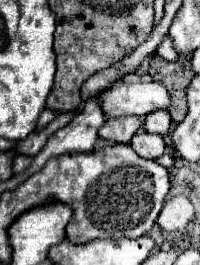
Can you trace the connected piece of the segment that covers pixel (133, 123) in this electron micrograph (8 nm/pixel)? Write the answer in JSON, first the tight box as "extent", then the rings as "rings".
{"extent":[101,116,143,144],"rings":[[[123,116],[123,118],[111,118],[101,128],[101,138],[113,142],[113,144],[129,144],[131,138],[139,132],[143,126],[141,118],[137,116]]]}

